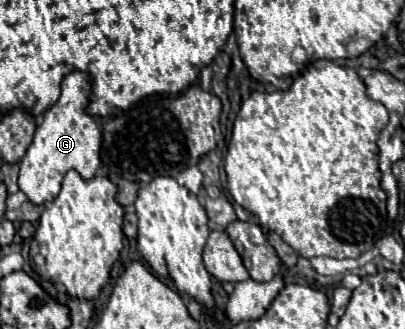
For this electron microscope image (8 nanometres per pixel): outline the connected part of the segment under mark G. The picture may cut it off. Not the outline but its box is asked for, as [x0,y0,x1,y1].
[19,72,101,206]

